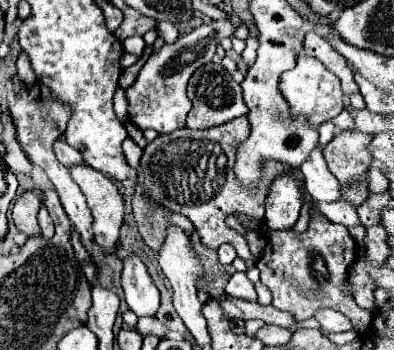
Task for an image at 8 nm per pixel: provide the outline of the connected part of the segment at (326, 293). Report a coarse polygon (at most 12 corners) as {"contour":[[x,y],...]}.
{"contour":[[314,217],[302,235],[260,229],[256,261],[276,309],[344,313],[366,333],[372,311],[344,293],[356,241]]}

